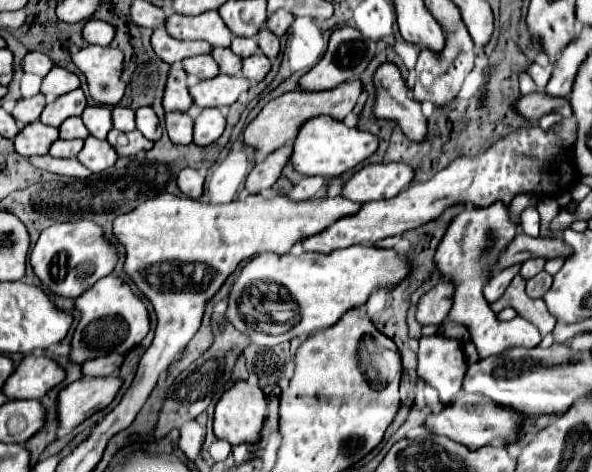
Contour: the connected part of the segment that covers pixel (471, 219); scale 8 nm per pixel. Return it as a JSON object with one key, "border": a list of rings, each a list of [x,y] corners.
{"border":[[[492,204],[492,208],[470,208],[452,220],[452,224],[448,226],[448,232],[444,234],[444,238],[436,250],[438,270],[444,276],[450,276],[452,282],[456,284],[454,306],[452,306],[452,312],[448,314],[448,320],[468,326],[470,338],[476,344],[480,358],[488,358],[492,354],[498,354],[498,352],[504,352],[504,350],[516,348],[516,346],[532,348],[542,342],[538,328],[534,324],[530,324],[528,320],[524,320],[520,316],[516,316],[510,322],[498,320],[482,294],[482,288],[488,282],[488,274],[490,274],[492,264],[496,262],[496,256],[500,256],[500,252],[504,252],[504,248],[508,246],[512,236],[516,236],[516,230],[518,228],[514,226],[514,222],[508,216],[508,208],[504,208],[500,204]]]}

